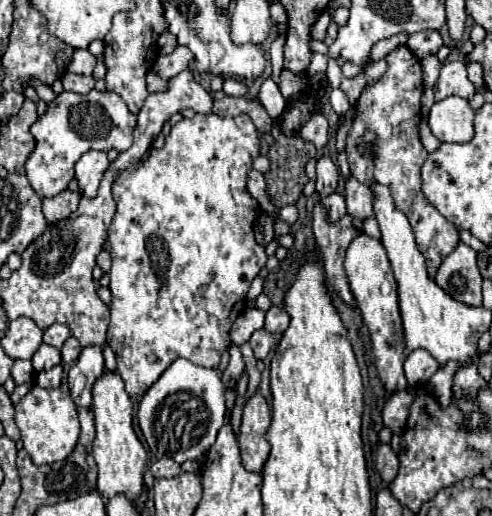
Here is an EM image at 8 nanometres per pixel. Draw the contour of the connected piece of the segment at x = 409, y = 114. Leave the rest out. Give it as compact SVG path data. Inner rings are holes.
M399 45L395 47L387 57L387 71L383 73L381 79L377 79L373 85L365 87L361 91L361 97L355 103L355 119L353 125L349 129L347 135L347 157L349 157L349 165L351 165L351 173L353 177L357 177L359 181L363 181L365 185L373 185L373 183L381 183L385 187L389 187L393 199L395 199L395 207L399 207L399 211L403 211L413 227L415 233L415 241L417 247L423 249L423 257L427 261L433 261L433 274L429 274L431 279L435 277L435 271L439 269L439 265L443 263L443 259L457 247L459 239L459 227L455 227L451 221L447 221L435 207L431 207L431 203L427 203L423 191L421 191L421 165L427 159L427 151L421 145L419 139L419 123L421 123L421 95L423 95L423 81L421 81L421 63L419 59L407 49L407 45ZM367 131L375 131L377 135L377 145L371 145L373 153L363 151L367 145L363 145L363 133Z

